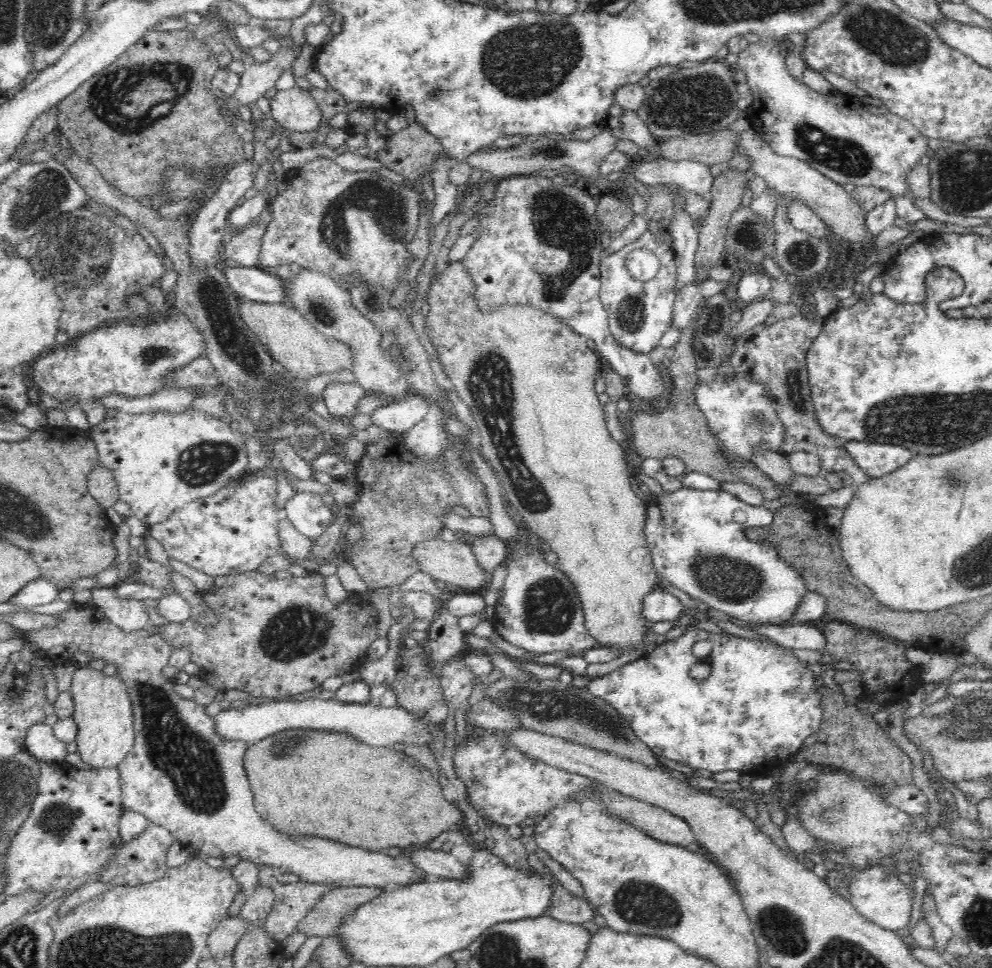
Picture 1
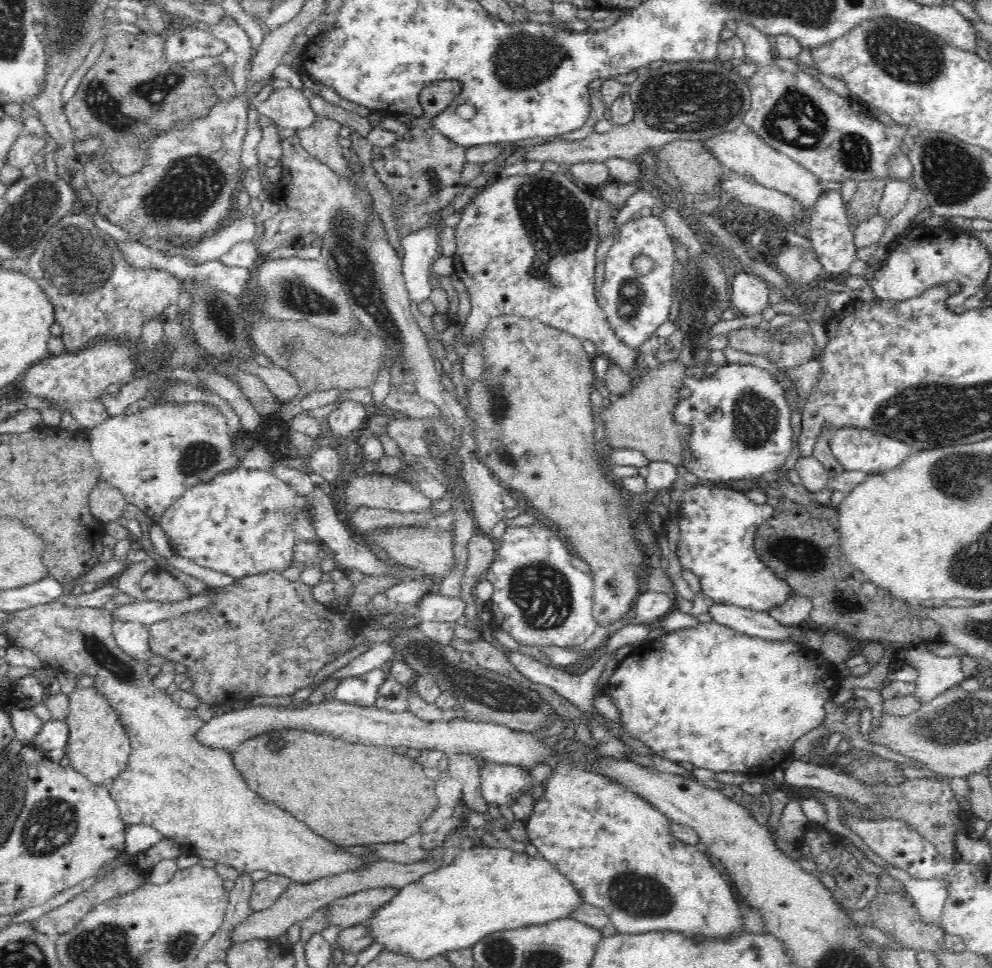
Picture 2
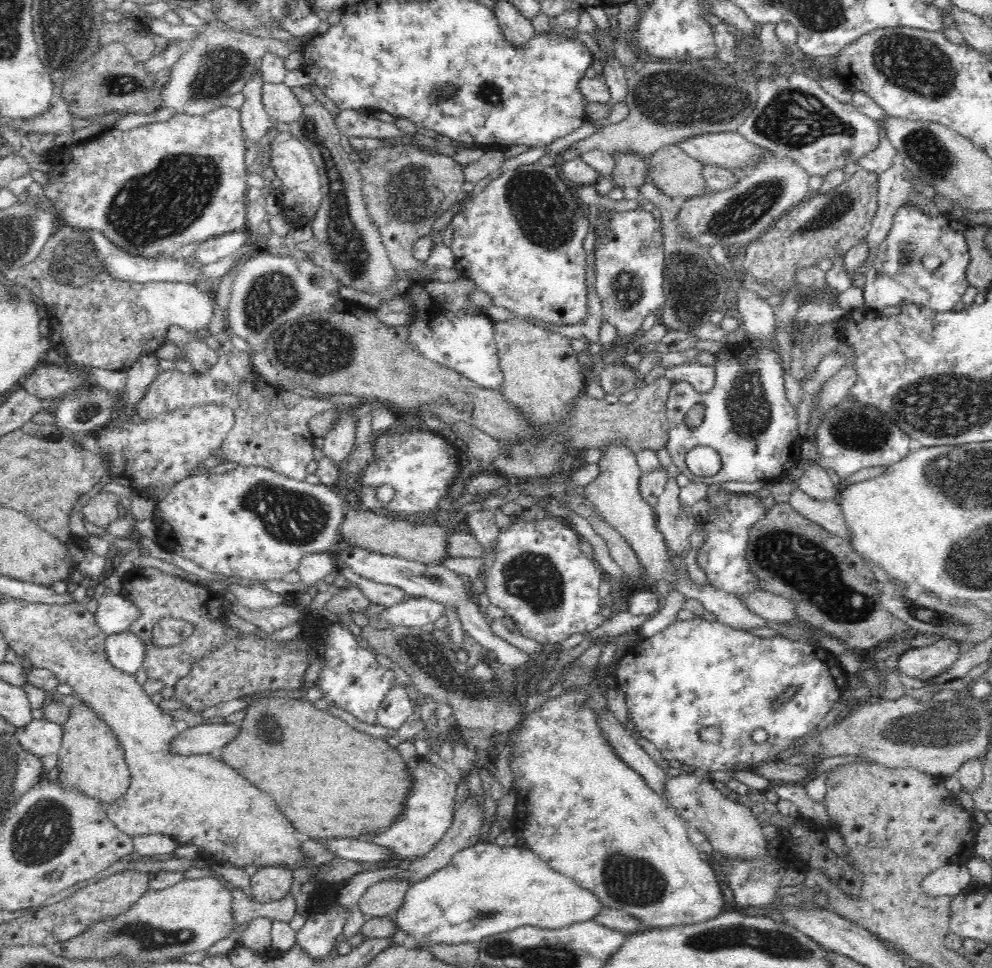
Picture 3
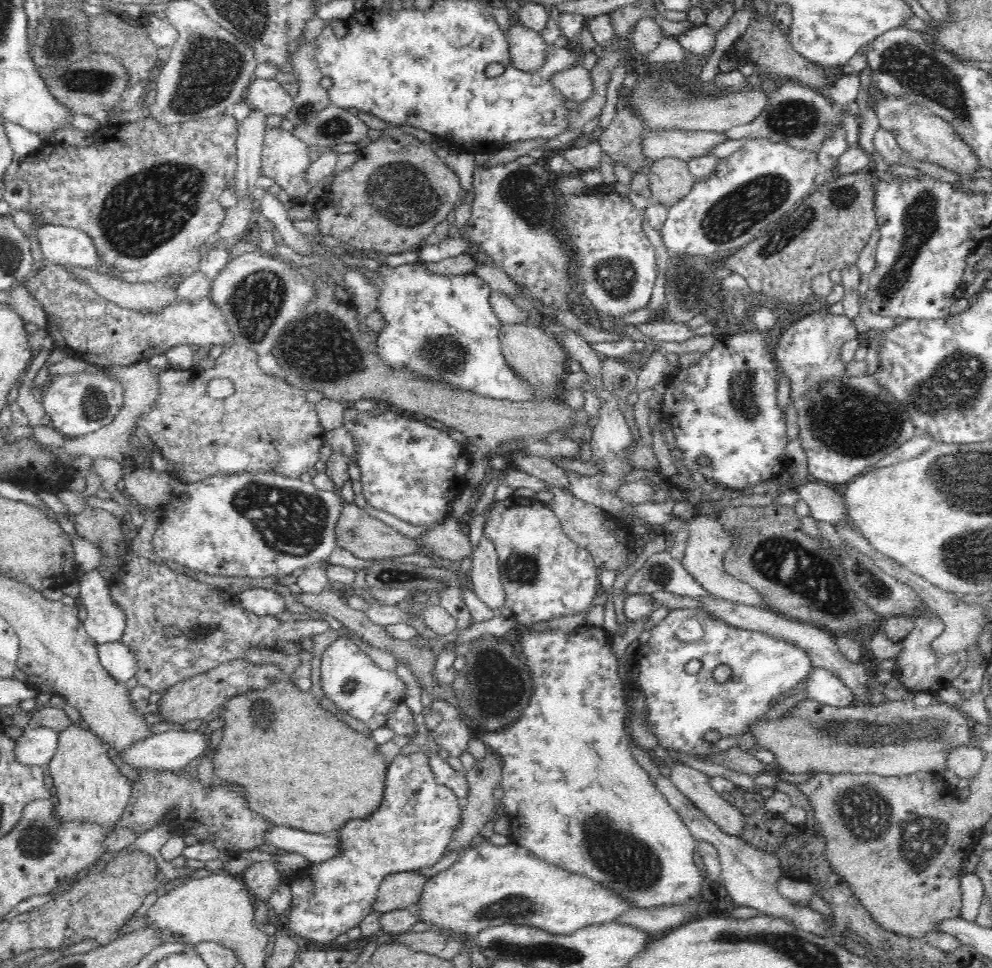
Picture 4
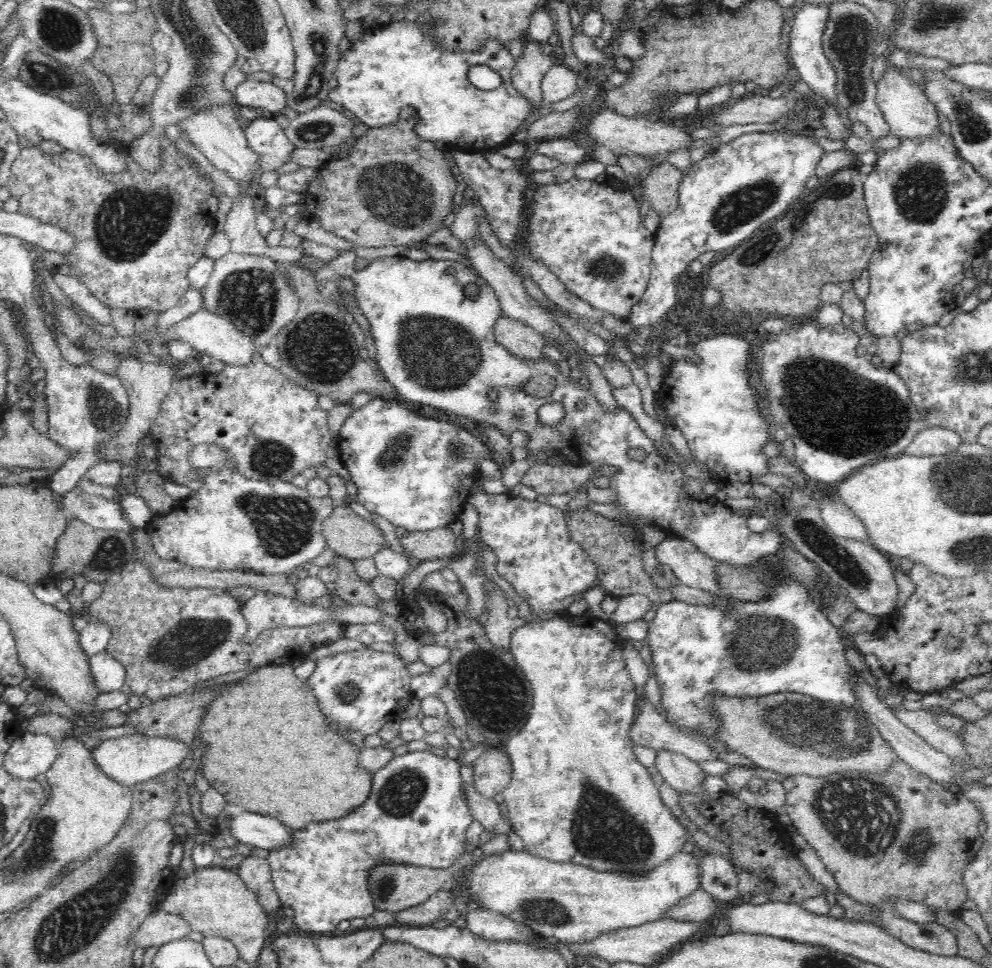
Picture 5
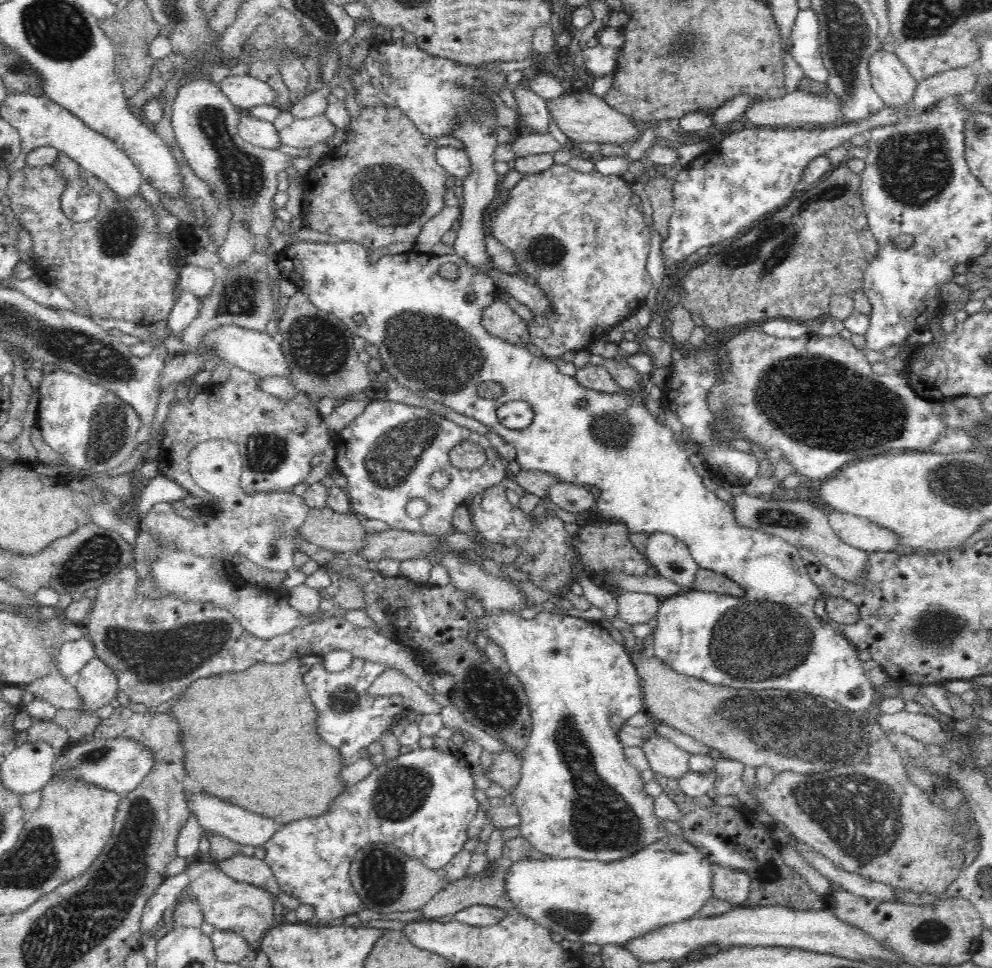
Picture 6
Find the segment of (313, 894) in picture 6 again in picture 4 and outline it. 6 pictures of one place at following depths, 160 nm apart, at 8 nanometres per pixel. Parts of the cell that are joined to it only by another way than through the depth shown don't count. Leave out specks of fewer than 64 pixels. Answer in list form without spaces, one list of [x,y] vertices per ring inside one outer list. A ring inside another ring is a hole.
[[[422,750],[395,756],[390,759],[388,770],[388,794],[384,794],[384,802],[379,810],[370,818],[352,820],[352,824],[346,824],[340,834],[336,834],[344,845],[342,856],[326,860],[322,864],[309,863],[305,870],[292,874],[288,884],[292,894],[291,914],[284,926],[300,938],[312,940],[316,944],[336,940],[340,934],[359,926],[361,920],[373,911],[377,888],[385,876],[431,867],[445,854],[452,833],[460,822],[462,807],[458,795],[448,786],[436,781],[428,757]]]

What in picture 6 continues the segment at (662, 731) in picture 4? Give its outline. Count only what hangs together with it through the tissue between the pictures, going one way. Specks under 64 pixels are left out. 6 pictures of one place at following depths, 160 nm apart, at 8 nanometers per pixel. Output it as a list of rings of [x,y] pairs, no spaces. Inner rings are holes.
[[[338,241],[335,244],[326,244],[326,242],[298,242],[295,246],[276,253],[276,261],[280,267],[280,274],[283,277],[294,281],[298,288],[302,289],[305,294],[308,294],[308,297],[311,298],[311,302],[318,309],[323,312],[328,312],[344,321],[344,324],[348,325],[348,329],[352,331],[353,336],[365,338],[368,343],[375,345],[379,350],[384,370],[389,372],[390,378],[396,380],[398,384],[406,386],[406,388],[412,390],[414,394],[420,394],[424,396],[424,398],[430,398],[430,400],[438,402],[438,404],[449,406],[452,410],[464,414],[464,416],[468,416],[468,418],[475,418],[486,427],[492,428],[504,442],[512,444],[512,446],[517,449],[517,456],[515,459],[522,469],[548,472],[564,479],[564,482],[566,483],[574,483],[579,486],[587,483],[598,487],[601,495],[597,500],[596,510],[604,514],[607,519],[624,522],[631,532],[647,532],[649,534],[666,533],[675,536],[678,540],[684,541],[689,546],[692,558],[700,563],[700,568],[710,569],[726,575],[746,589],[746,594],[742,597],[724,595],[716,592],[694,591],[690,589],[682,594],[674,594],[674,596],[663,598],[659,611],[656,614],[657,624],[656,627],[653,628],[652,633],[652,640],[654,640],[653,656],[656,657],[657,660],[660,660],[666,667],[680,675],[699,679],[702,682],[712,685],[724,685],[730,688],[748,690],[782,689],[790,692],[798,690],[807,692],[812,696],[832,700],[840,707],[856,712],[857,714],[869,710],[874,700],[875,686],[865,676],[862,661],[858,659],[858,652],[852,652],[852,650],[838,650],[838,644],[836,644],[836,650],[830,652],[830,650],[826,650],[826,646],[830,646],[830,642],[828,642],[830,636],[818,634],[818,632],[816,632],[816,630],[820,630],[820,626],[822,626],[822,620],[820,620],[820,617],[815,611],[815,602],[820,596],[820,589],[809,577],[804,559],[800,556],[799,550],[793,544],[786,542],[779,536],[774,536],[772,533],[762,532],[744,526],[742,521],[736,518],[732,502],[722,501],[714,491],[706,489],[704,482],[702,482],[704,478],[696,473],[696,470],[694,470],[694,467],[692,467],[692,464],[689,461],[689,453],[684,448],[685,444],[677,442],[676,437],[674,437],[676,434],[668,425],[658,422],[642,403],[631,404],[627,392],[624,392],[624,394],[617,394],[617,392],[616,394],[608,394],[607,392],[586,388],[583,384],[580,384],[580,381],[574,376],[562,374],[552,359],[548,359],[546,356],[536,356],[530,353],[526,347],[516,346],[515,344],[510,344],[505,340],[496,338],[496,336],[492,336],[492,333],[489,333],[487,328],[484,327],[482,318],[484,310],[492,307],[492,304],[495,304],[498,300],[497,285],[490,275],[479,273],[476,268],[471,264],[468,264],[456,253],[435,255],[431,252],[418,252],[413,248],[405,253],[392,255],[386,253],[374,264],[368,260],[369,255],[370,250],[366,249],[363,245],[352,241]],[[448,262],[458,266],[458,277],[454,280],[444,278],[439,273],[440,266]],[[470,294],[475,297],[472,302],[468,302],[467,300],[467,296]],[[356,316],[362,316],[362,318],[364,318],[362,324],[358,324],[358,322],[354,320]],[[488,380],[498,382],[503,388],[503,394],[500,397],[496,399],[487,399],[478,395],[477,387],[482,382]],[[519,399],[525,400],[531,406],[533,410],[533,421],[528,427],[523,429],[509,429],[504,427],[496,417],[496,410],[505,402]],[[582,400],[586,400],[586,406],[584,407],[580,405]],[[824,640],[826,640],[826,642],[824,642]]]

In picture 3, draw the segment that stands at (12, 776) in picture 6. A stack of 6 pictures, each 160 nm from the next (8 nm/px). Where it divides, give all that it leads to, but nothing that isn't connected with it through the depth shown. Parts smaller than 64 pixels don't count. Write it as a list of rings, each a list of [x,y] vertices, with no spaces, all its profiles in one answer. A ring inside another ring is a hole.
[[[42,718],[18,728],[15,735],[24,750],[42,757],[59,752],[63,741],[63,725]]]

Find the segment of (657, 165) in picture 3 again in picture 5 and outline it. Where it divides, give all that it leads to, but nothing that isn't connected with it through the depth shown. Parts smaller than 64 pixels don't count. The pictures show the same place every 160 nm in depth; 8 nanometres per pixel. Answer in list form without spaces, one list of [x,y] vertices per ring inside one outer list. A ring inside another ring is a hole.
[[[664,162],[654,166],[650,174],[644,180],[643,195],[650,201],[654,209],[661,218],[668,213],[674,212],[679,206],[680,186],[684,181],[686,172]]]

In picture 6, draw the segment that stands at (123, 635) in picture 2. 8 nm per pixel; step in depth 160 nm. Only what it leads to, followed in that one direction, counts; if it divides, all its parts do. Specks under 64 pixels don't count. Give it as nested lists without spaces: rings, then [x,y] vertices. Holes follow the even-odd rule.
[[[97,657],[84,666],[73,683],[92,712],[108,705],[119,690],[119,678],[114,670]]]

